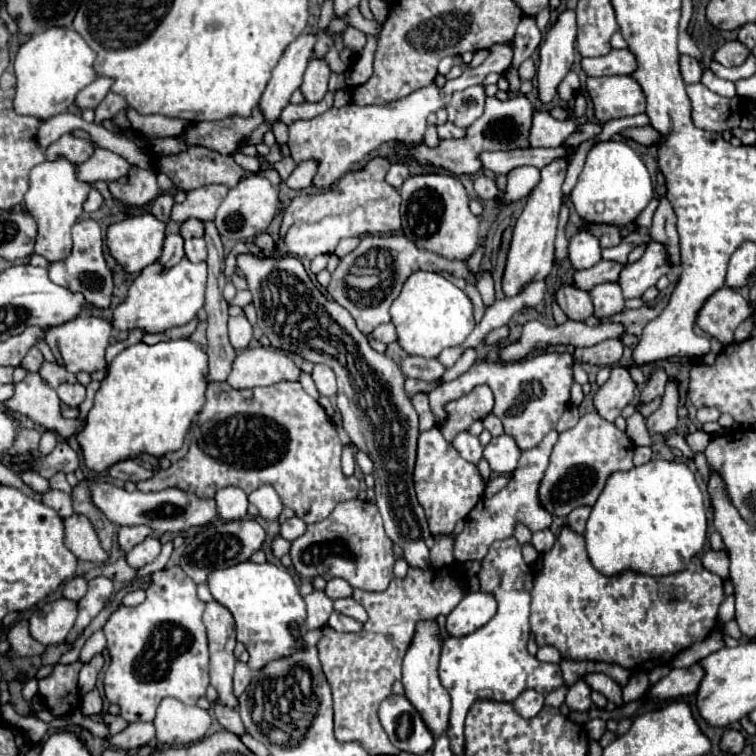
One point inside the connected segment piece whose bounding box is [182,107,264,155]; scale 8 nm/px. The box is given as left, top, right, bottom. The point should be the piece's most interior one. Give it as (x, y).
(223, 136)

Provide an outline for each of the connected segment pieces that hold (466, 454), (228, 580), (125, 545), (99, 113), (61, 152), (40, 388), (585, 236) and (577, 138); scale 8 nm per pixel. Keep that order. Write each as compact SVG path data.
M468 431L458 433L458 435L454 437L452 445L456 447L456 451L458 451L466 461L470 461L470 463L474 463L474 465L478 465L478 461L482 459L482 445L480 445L480 441L478 441L478 437L470 435Z
M244 561L226 569L212 571L206 583L210 587L212 597L234 615L238 641L244 643L244 647L248 649L250 653L248 665L254 671L262 669L268 661L276 657L286 657L294 649L300 649L302 641L296 633L288 629L288 625L292 621L296 623L304 621L306 605L290 573L276 567L274 563Z
M138 525L138 527L120 527L118 531L118 543L120 547L128 553L132 547L136 547L138 543L142 543L146 537L156 535L152 527L148 525Z
M108 93L106 99L96 107L96 119L94 119L94 123L100 125L102 121L114 117L114 115L116 115L120 109L124 109L124 107L126 107L126 101L124 101L120 95Z
M72 133L62 135L58 141L54 141L46 147L46 159L48 161L54 161L56 157L64 157L74 165L80 165L90 155L92 155L92 145L80 137L74 137Z
M28 373L20 383L14 383L14 395L4 401L4 407L30 417L34 423L58 431L64 437L74 435L84 423L78 419L64 419L60 415L60 399L56 391L40 379L38 373Z
M586 231L576 233L568 245L568 259L576 271L590 269L592 265L596 265L602 259L596 237Z
M580 123L580 125L576 127L576 131L574 131L572 135L568 135L568 137L566 137L564 145L578 147L582 141L588 141L588 139L596 137L600 131L602 131L602 127L600 127L600 125L596 125L596 123Z

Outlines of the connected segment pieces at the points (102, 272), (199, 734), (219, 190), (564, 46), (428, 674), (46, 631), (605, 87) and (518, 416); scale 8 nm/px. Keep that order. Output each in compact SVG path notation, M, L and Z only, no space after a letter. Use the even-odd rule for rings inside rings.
M80 219L72 227L72 239L74 239L72 253L64 261L56 261L50 265L52 281L56 281L58 285L64 285L72 291L84 293L84 297L88 297L90 307L110 307L112 273L110 273L106 259L104 259L104 251L102 251L104 243L102 243L100 225L94 219Z
M164 697L154 719L156 739L164 745L188 745L200 741L206 735L210 723L212 717L208 711L196 705L184 705L172 697Z
M206 185L206 187L194 189L188 193L188 197L182 205L174 205L172 219L178 223L182 223L190 217L200 219L200 221L212 221L220 201L226 197L228 191L230 189L226 185Z
M566 9L558 15L556 23L548 29L538 59L538 95L544 103L552 101L556 95L558 83L570 71L574 61L574 41L576 41L578 25L576 11Z
M418 621L416 633L402 663L402 685L406 689L406 697L416 707L416 711L420 713L426 727L434 733L434 737L440 737L448 729L448 715L450 715L450 695L442 687L438 677L440 649L442 649L442 633L438 621Z
M68 599L50 601L30 615L30 635L42 645L62 643L76 621L76 603Z
M630 75L588 77L586 91L594 103L594 117L600 123L638 115L646 109L646 97L638 81Z
M540 353L518 363L478 361L458 379L432 389L428 397L436 421L442 423L446 417L444 403L470 393L476 385L492 387L496 399L494 415L500 417L504 433L510 435L522 451L526 451L536 447L556 427L558 419L570 405L572 383L574 383L574 357L570 353Z

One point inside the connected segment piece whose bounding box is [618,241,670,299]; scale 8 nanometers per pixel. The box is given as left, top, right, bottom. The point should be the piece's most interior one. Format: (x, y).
(634, 279)

